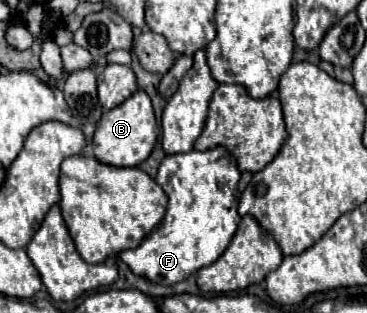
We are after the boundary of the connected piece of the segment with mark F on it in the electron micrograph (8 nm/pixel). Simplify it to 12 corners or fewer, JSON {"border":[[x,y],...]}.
{"border":[[225,147],[165,155],[163,223],[119,253],[179,283],[227,249],[241,221]]}

